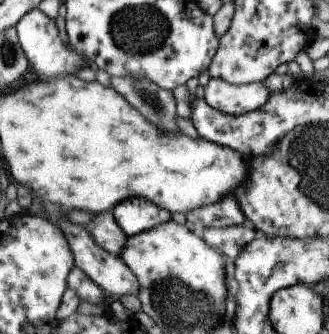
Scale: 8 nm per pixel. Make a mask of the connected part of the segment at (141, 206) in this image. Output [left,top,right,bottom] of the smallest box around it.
[113,198,171,236]

